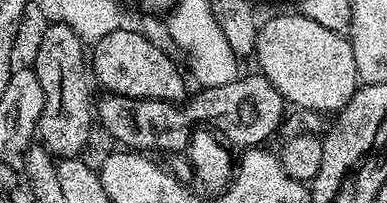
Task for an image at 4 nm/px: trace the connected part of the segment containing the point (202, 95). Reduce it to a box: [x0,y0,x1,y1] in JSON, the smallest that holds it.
[95,75,287,154]

